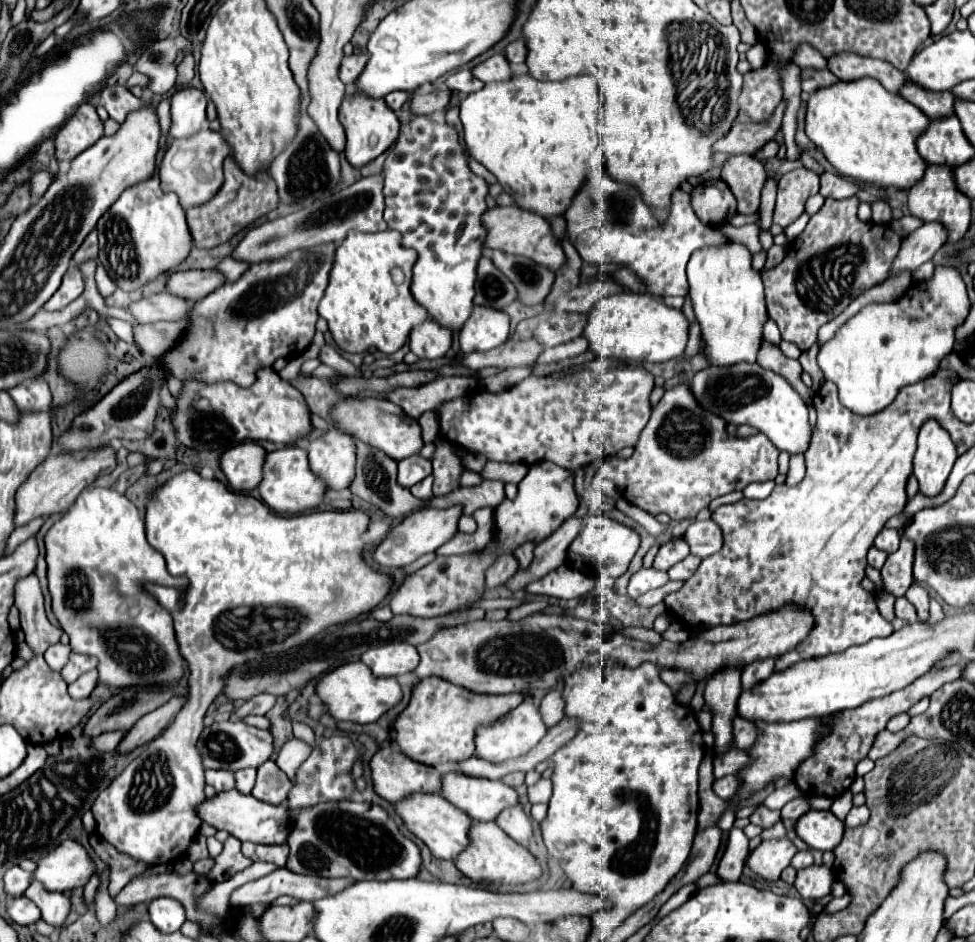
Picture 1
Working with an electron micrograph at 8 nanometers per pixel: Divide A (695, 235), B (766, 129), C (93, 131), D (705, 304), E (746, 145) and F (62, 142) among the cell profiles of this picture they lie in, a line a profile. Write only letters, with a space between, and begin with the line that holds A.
A
B E
C F
D

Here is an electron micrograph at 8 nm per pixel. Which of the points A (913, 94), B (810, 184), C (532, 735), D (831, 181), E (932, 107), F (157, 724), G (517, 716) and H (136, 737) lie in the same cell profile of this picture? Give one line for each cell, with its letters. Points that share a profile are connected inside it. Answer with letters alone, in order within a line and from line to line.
A E
B
C G
D
F H

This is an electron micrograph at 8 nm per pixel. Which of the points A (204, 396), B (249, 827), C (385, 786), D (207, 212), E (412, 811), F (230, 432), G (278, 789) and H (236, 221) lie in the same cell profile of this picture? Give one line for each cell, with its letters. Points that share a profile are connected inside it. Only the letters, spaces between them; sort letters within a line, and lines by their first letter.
A F
B
C
D H
E
G

